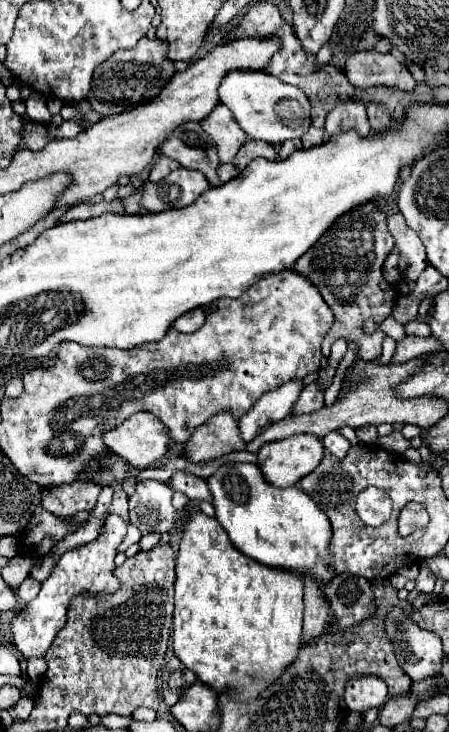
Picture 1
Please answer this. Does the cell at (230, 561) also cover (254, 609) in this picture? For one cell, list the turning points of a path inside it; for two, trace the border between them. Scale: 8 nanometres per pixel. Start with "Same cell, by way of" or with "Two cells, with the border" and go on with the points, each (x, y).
Same cell, by way of (232, 576), (241, 587), (244, 595)

